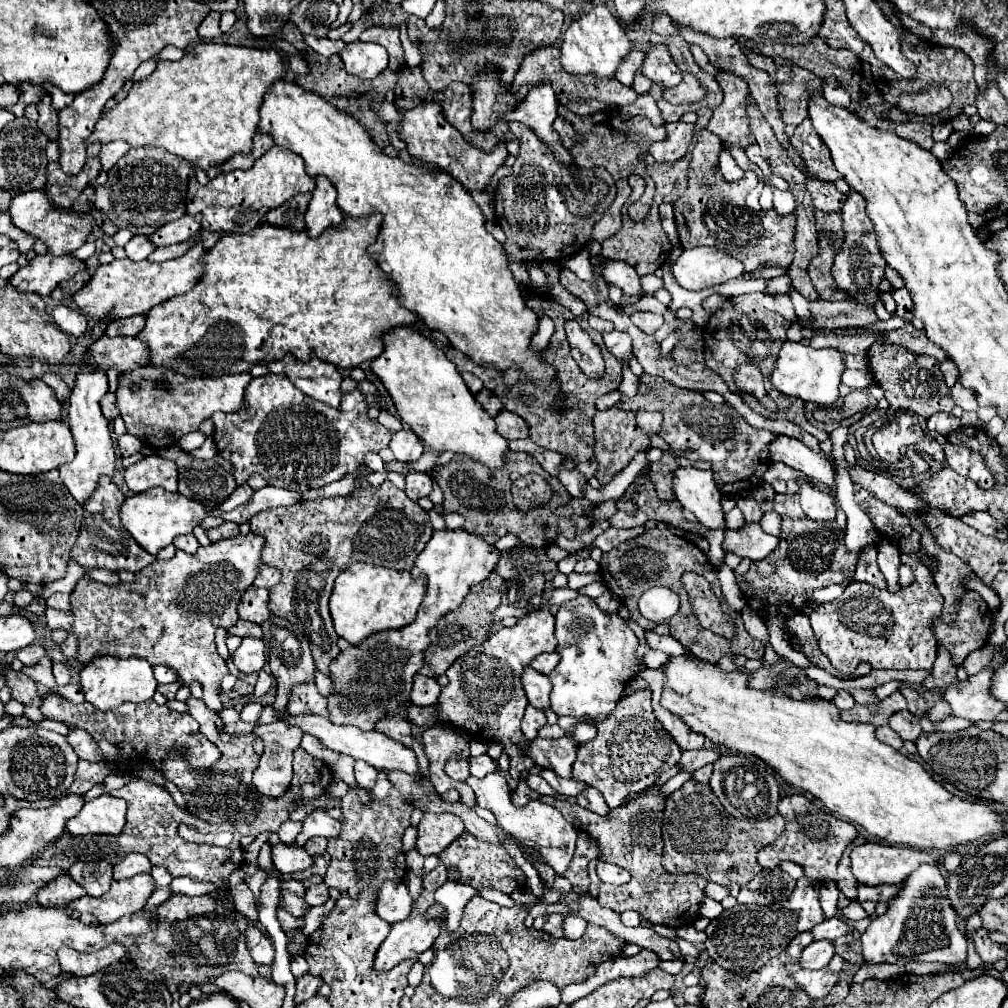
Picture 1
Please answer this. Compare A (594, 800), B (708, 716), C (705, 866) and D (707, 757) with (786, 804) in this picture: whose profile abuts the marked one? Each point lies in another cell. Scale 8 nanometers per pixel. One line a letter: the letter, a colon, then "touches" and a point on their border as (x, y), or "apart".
A: apart
B: touches (842, 819)
C: touches (771, 842)
D: apart

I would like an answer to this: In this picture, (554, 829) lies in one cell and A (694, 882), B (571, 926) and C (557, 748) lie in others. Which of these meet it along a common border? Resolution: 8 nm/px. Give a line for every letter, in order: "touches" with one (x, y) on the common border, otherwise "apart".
A: touches (563, 816)
B: apart
C: apart

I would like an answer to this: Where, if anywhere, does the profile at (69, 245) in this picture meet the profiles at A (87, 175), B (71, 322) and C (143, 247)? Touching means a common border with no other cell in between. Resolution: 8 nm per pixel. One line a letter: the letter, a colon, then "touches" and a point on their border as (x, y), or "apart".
A: touches (52, 202)
B: apart
C: apart

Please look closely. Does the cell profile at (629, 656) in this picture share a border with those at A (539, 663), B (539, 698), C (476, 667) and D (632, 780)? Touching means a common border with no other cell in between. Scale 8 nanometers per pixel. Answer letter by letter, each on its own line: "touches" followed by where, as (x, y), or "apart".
A: touches (557, 663)
B: touches (551, 689)
C: touches (554, 633)
D: touches (612, 712)

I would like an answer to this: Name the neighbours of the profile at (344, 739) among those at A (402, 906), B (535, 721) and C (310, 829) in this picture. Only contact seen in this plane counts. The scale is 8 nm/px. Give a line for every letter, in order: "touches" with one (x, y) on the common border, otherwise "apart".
A: apart
B: apart
C: apart

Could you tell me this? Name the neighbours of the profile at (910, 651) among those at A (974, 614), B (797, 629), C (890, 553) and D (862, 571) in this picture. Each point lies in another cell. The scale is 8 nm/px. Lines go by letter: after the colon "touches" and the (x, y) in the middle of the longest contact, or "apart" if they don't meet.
A: touches (933, 631)
B: touches (810, 624)
C: touches (895, 591)
D: touches (869, 584)

